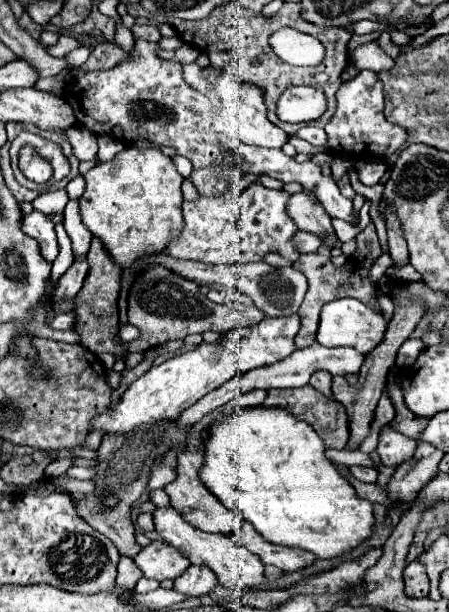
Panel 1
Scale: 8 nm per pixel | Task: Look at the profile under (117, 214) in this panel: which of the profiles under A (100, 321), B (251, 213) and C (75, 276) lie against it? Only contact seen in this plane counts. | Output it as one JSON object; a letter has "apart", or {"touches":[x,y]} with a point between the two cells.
{"A":{"touches":[108,252]},"B":{"touches":[180,230]},"C":"apart"}

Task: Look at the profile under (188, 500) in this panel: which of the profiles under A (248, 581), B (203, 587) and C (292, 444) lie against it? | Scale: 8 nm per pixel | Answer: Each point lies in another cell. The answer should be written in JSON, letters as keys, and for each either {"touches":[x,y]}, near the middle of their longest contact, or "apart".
{"A":{"touches":[196,527]},"B":"apart","C":{"touches":[213,493]}}

